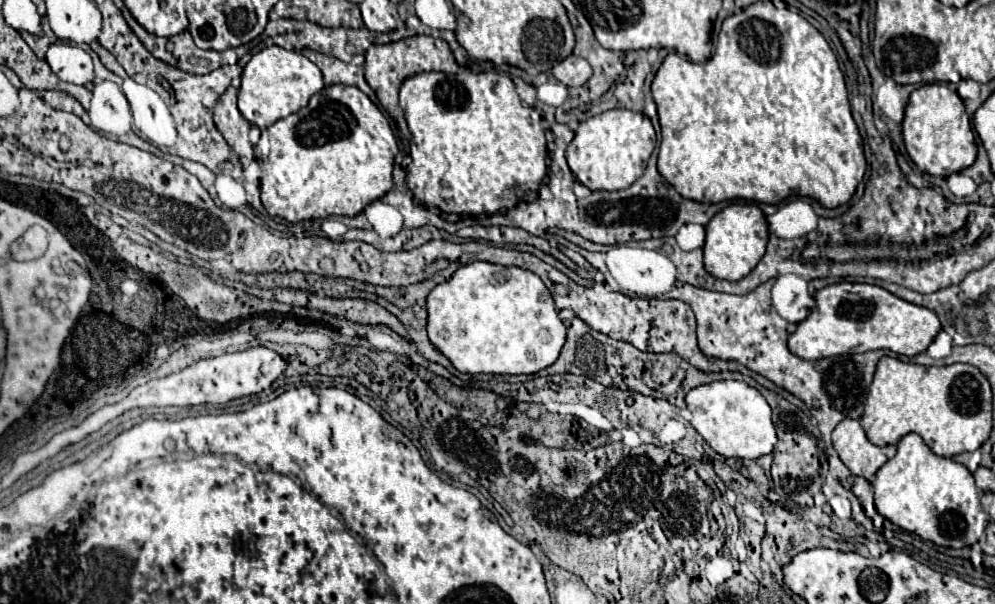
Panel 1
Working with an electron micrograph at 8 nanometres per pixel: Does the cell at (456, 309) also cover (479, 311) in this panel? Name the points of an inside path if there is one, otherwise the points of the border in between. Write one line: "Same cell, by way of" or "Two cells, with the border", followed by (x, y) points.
Same cell, by way of (467, 311)

